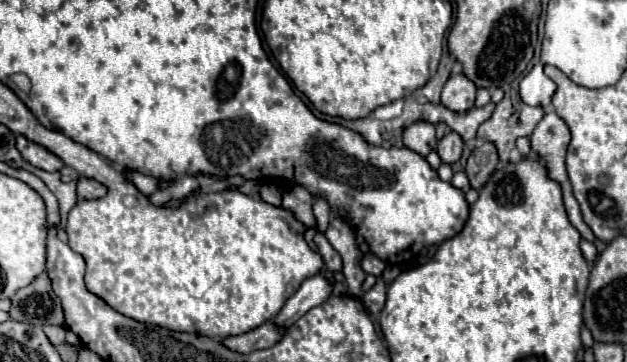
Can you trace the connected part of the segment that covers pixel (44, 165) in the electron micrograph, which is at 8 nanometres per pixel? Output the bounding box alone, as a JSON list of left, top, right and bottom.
[16,135,64,173]

